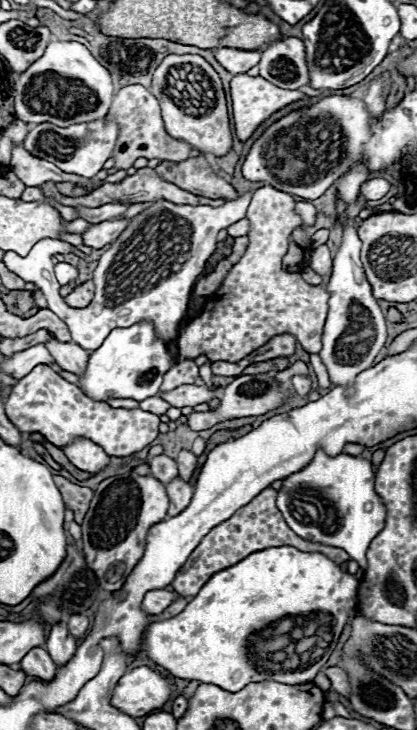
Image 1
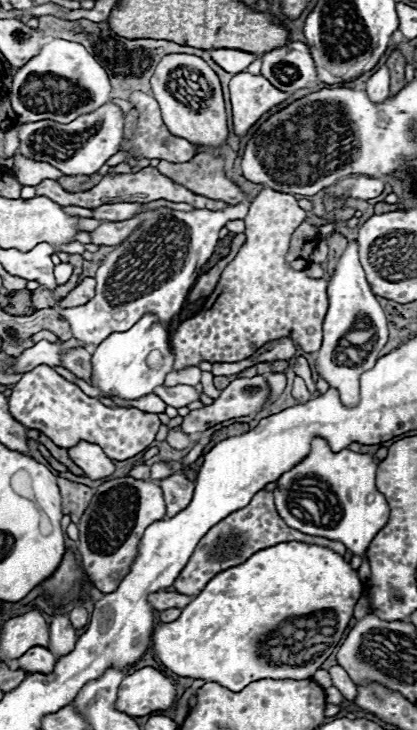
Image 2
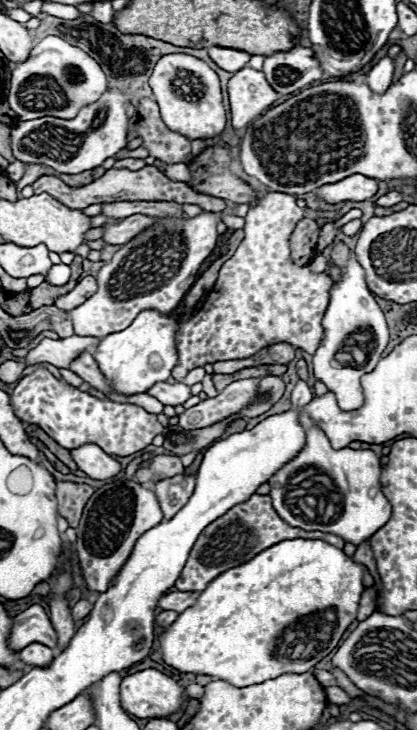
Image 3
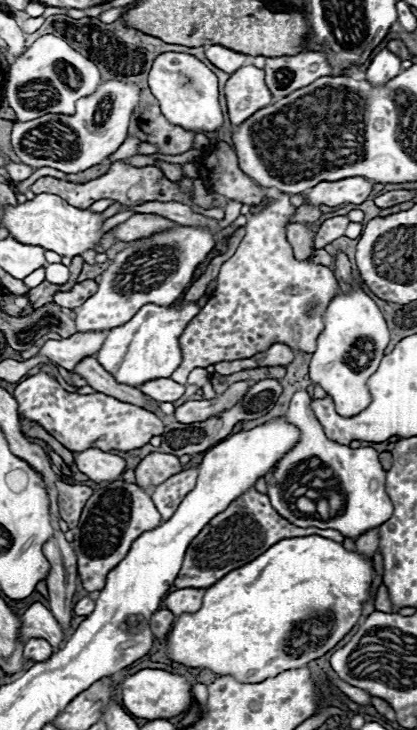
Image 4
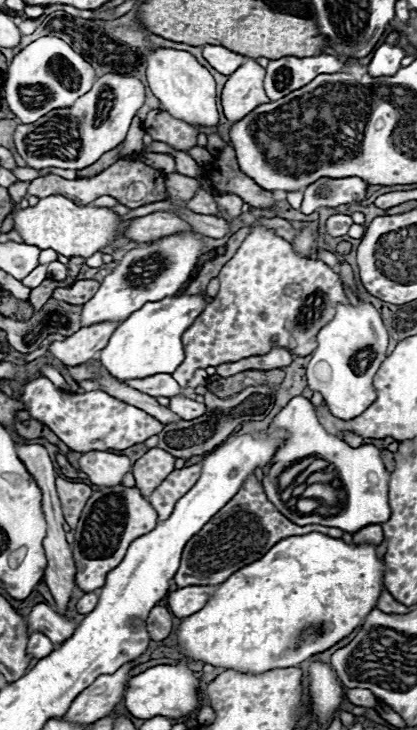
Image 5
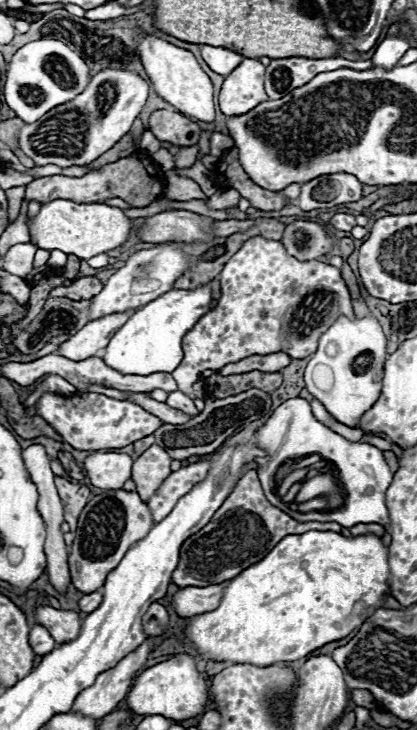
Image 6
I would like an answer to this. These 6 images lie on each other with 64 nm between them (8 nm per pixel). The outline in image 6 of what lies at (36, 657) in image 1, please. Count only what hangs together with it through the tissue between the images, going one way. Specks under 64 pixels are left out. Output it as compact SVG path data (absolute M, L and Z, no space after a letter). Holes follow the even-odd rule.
M32 624L30 628L30 646L36 654L44 656L46 652L52 652L56 648L56 642L52 640L52 636L48 634L48 630L40 624Z

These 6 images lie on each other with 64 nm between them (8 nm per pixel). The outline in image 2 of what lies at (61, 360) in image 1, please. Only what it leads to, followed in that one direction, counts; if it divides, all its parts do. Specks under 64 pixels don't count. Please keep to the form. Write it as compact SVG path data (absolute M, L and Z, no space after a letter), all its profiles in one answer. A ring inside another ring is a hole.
M74 348L62 354L62 366L78 378L92 382L92 354L86 348Z

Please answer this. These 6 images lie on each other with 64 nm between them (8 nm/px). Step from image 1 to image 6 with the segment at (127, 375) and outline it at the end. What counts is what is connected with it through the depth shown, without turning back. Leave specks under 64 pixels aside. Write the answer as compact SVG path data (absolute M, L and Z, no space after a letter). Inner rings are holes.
M210 284L194 290L170 290L160 298L140 308L110 340L106 346L104 362L122 374L148 376L154 372L174 372L182 362L182 336L210 310L212 288Z

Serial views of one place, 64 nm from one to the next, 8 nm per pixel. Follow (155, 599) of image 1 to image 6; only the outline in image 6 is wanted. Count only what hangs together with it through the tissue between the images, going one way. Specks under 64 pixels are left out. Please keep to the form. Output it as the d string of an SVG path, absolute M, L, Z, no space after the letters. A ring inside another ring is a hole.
M228 580L220 582L220 584L210 584L204 588L198 588L198 586L180 588L172 598L176 614L186 618L186 616L196 616L196 614L210 612L210 610L218 608L218 604L224 596L226 584L228 584Z

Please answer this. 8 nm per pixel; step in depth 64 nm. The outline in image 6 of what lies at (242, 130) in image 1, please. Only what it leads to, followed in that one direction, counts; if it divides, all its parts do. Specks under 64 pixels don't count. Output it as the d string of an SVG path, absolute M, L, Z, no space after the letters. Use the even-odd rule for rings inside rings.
M244 58L238 68L234 68L220 90L220 110L226 116L240 116L250 112L260 102L266 102L262 82L265 79L266 67L256 58Z

